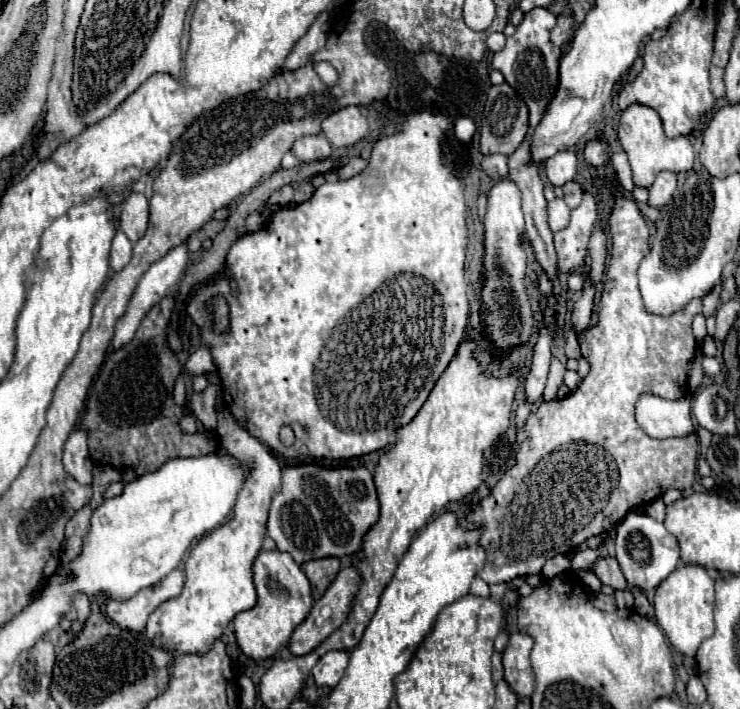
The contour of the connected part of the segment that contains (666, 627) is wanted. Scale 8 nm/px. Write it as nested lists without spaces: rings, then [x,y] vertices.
[[[681,565],[657,587],[653,601],[655,619],[679,653],[693,657],[701,641],[713,635],[715,629],[713,601],[715,601],[715,581],[703,567]]]

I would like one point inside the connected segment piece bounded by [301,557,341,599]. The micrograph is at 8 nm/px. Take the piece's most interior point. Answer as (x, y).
(321, 572)

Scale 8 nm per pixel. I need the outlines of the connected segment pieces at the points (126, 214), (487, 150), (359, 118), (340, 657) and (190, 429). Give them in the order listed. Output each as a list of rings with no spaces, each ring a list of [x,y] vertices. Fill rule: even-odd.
[[[131,193],[129,199],[121,205],[119,229],[129,237],[131,243],[137,243],[145,235],[147,223],[149,223],[149,205],[145,195]]]
[[[507,83],[493,85],[487,91],[487,101],[485,101],[485,109],[483,109],[483,121],[481,121],[481,153],[483,155],[503,153],[503,155],[509,157],[521,145],[521,141],[525,139],[527,131],[529,131],[529,111],[527,111],[525,101]]]
[[[345,107],[337,113],[329,115],[321,123],[325,137],[335,147],[349,147],[361,141],[369,133],[367,117],[359,111],[359,107]]]
[[[329,651],[329,653],[325,653],[311,671],[313,683],[317,687],[333,689],[339,683],[339,679],[343,677],[347,661],[349,661],[347,651]]]
[[[193,413],[183,415],[183,417],[181,417],[181,421],[179,421],[179,425],[181,425],[181,429],[183,429],[185,433],[199,433],[199,431],[201,431],[201,427],[199,427],[197,419],[193,417]]]

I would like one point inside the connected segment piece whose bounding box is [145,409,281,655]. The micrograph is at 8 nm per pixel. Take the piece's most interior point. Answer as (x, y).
(218, 579)

